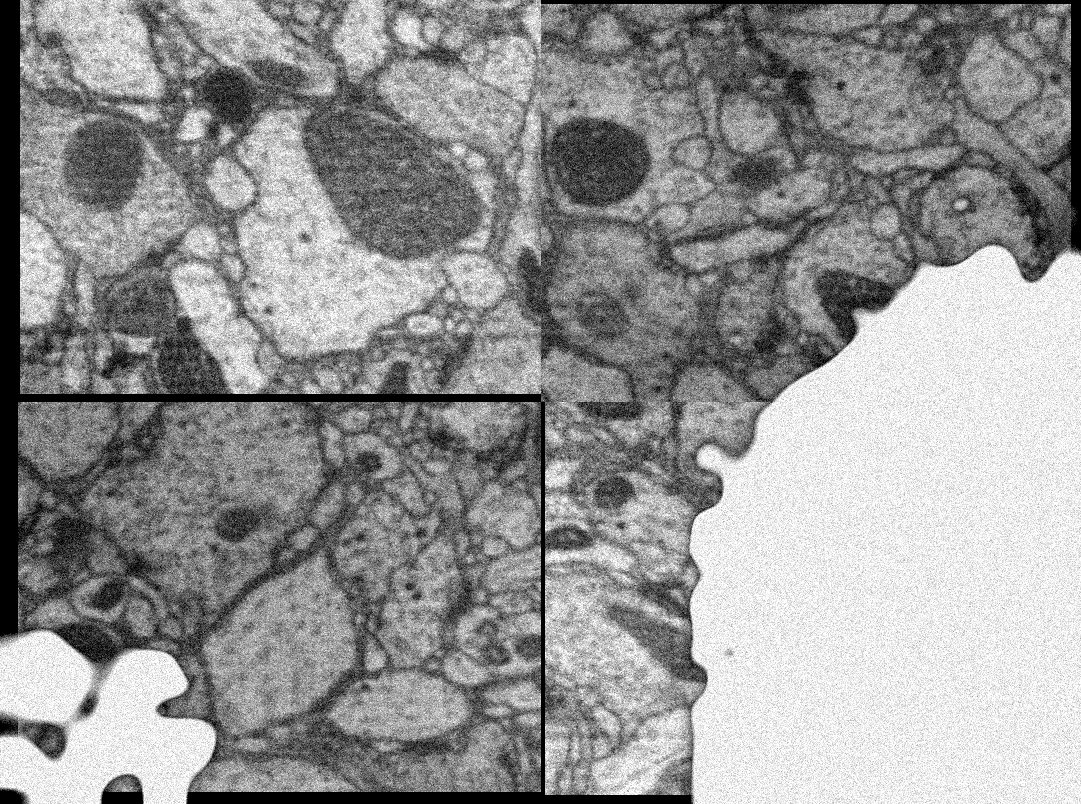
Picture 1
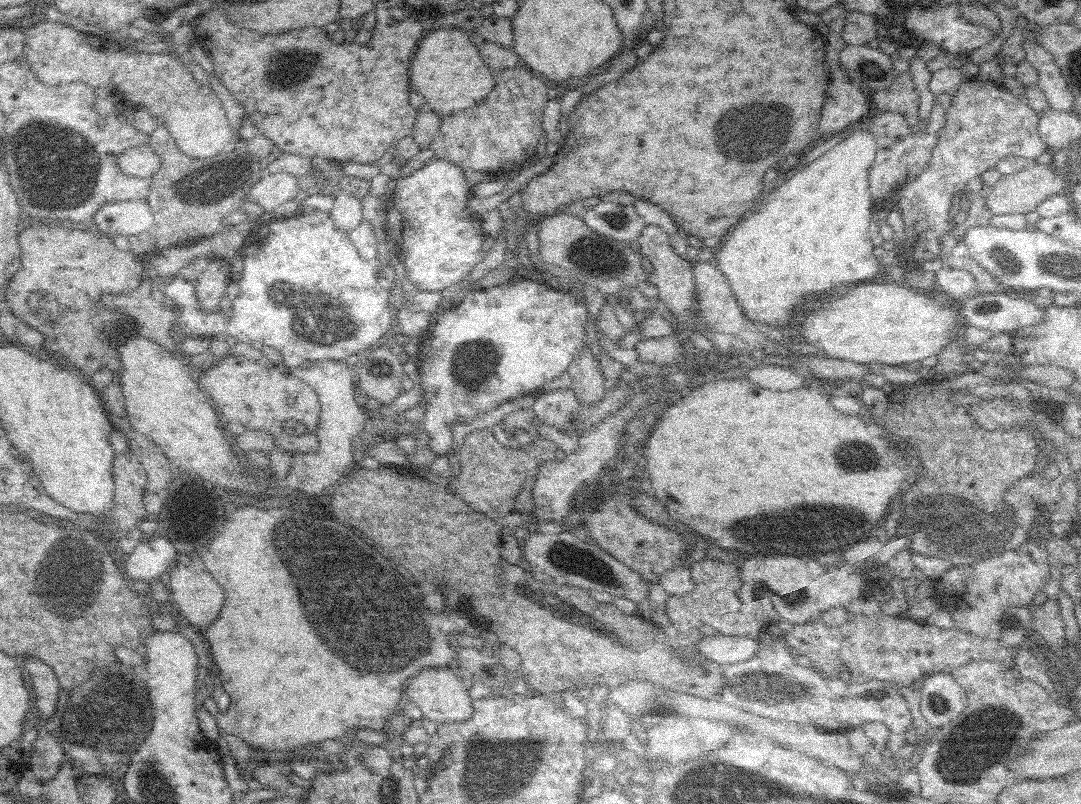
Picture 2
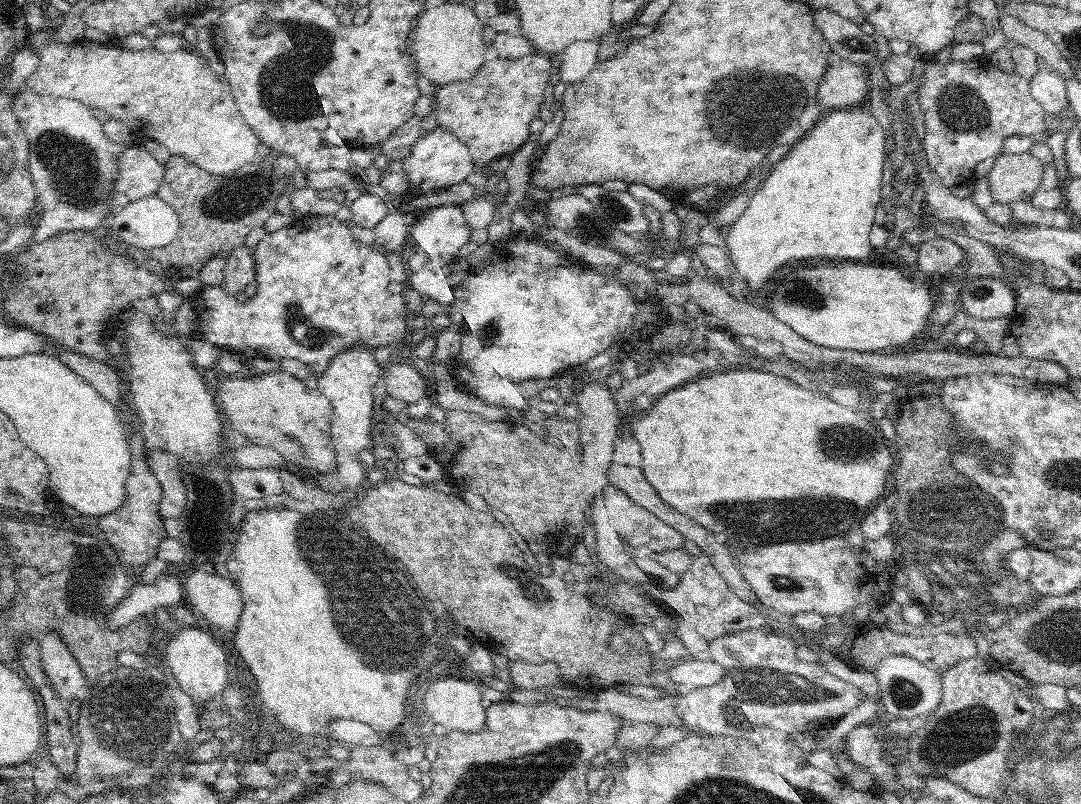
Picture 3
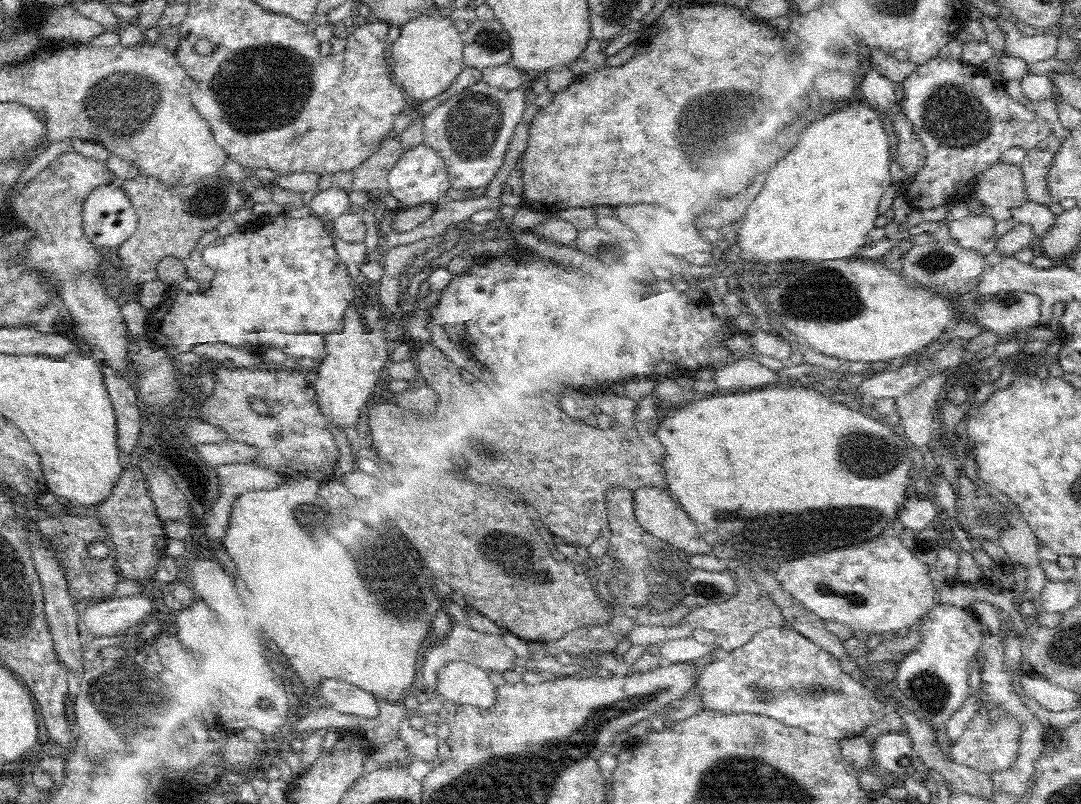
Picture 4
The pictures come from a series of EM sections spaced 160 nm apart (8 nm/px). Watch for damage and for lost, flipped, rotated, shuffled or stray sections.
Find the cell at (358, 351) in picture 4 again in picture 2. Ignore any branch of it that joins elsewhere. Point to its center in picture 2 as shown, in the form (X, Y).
(341, 420)

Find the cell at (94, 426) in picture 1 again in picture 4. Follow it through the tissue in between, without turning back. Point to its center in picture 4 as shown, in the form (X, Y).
(537, 0)

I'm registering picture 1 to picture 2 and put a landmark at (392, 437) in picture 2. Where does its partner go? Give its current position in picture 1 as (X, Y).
(423, 22)

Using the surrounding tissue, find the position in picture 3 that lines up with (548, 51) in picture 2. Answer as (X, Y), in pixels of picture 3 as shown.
(551, 32)

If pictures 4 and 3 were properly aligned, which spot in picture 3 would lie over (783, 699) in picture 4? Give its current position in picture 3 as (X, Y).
(747, 697)

